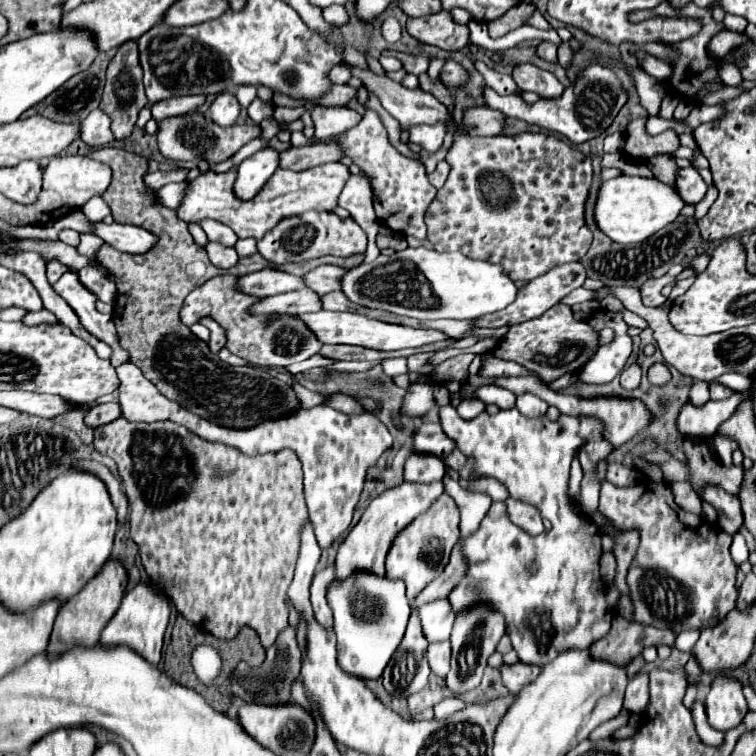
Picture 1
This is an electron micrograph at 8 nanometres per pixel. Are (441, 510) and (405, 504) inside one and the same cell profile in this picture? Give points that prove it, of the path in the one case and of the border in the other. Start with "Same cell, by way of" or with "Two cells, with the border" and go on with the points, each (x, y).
Two cells, with the border (385, 576), (385, 560), (396, 535), (418, 515), (425, 513), (432, 506), (432, 503), (443, 494)

